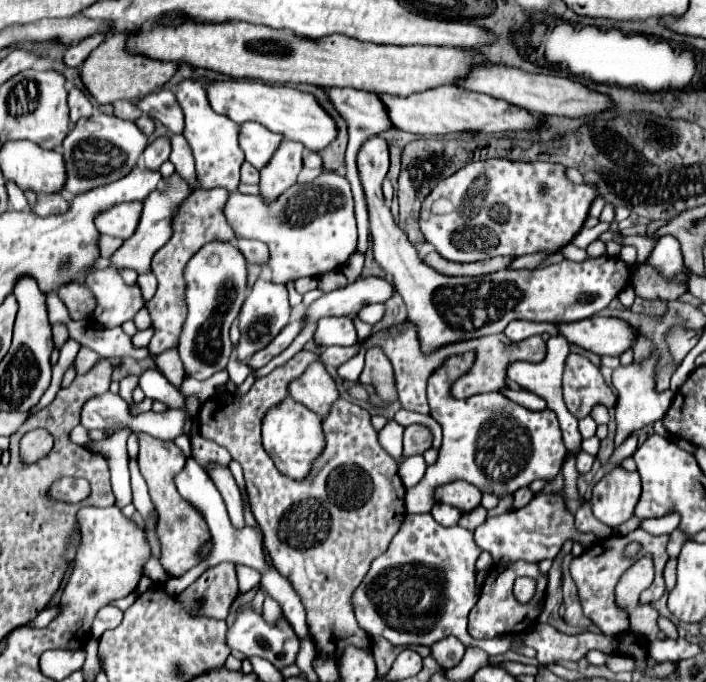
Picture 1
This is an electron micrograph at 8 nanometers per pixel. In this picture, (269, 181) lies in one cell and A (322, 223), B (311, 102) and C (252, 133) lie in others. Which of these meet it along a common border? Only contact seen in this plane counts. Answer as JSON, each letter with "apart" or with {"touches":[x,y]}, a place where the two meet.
{"A":{"touches":[279,194]},"B":{"touches":[296,141]},"C":{"touches":[272,153]}}

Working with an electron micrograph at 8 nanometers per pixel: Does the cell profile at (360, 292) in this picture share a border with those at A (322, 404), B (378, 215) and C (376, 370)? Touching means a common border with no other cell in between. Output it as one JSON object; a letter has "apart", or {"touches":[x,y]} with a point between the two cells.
{"A":"apart","B":{"touches":[392,282]},"C":"apart"}

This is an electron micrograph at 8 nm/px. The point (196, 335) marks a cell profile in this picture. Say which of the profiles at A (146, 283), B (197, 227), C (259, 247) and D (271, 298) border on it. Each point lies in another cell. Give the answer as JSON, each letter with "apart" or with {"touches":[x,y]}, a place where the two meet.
{"A":"apart","B":{"touches":[186,282]},"C":{"touches":[241,252]},"D":{"touches":[242,304]}}

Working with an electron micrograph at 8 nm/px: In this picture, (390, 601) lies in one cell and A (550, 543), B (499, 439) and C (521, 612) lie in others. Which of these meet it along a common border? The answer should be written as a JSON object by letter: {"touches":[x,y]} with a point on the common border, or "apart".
{"A":{"touches":[475,543]},"B":{"touches":[418,513]},"C":{"touches":[468,613]}}

